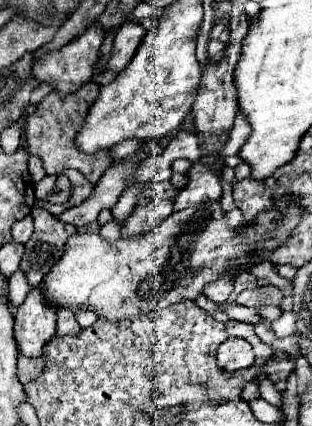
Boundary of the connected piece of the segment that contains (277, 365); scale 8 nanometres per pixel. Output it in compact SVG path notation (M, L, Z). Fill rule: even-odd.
M284 358L284 360L270 360L266 366L264 366L266 374L270 380L286 380L288 374L294 370L294 364Z

